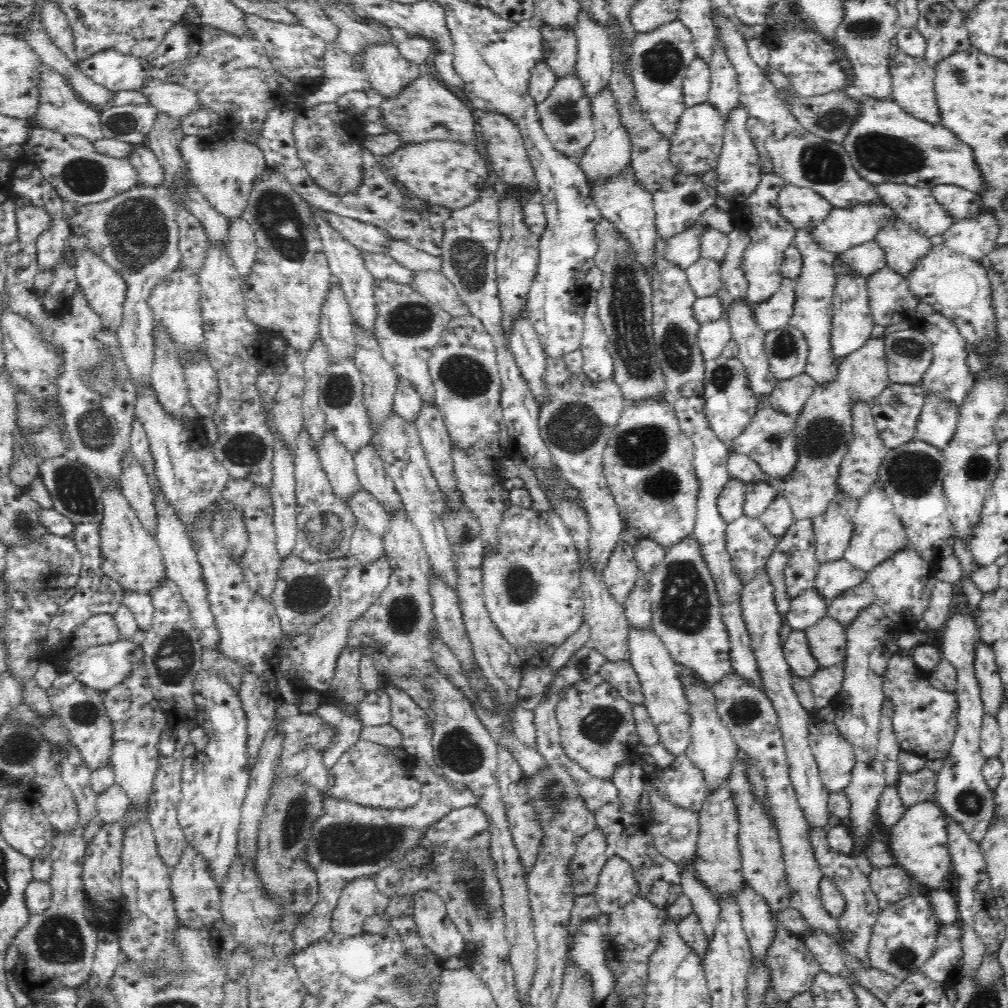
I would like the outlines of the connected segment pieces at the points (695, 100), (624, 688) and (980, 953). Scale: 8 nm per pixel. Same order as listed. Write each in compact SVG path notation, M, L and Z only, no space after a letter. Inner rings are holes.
M696 56L688 66L683 80L684 102L687 107L706 102L711 89L711 72L709 64Z
M630 660L606 661L599 671L599 676L612 685L623 699L636 705L645 704L642 685Z
M958 920L957 924L962 934L961 944L963 951L960 976L975 979L975 972L986 955L985 947L972 924L964 923L962 920Z

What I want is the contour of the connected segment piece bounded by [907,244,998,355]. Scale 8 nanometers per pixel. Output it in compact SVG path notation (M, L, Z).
M945 244L933 246L910 273L910 290L919 301L932 305L946 318L952 319L965 338L969 349L976 353L993 355L997 349L997 316L992 304L988 271L980 260L955 253Z

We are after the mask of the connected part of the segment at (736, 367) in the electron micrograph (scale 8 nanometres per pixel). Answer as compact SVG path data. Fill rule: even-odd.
M721 354L705 362L704 398L706 400L704 411L706 411L710 429L730 448L732 442L741 436L748 424L752 422L752 418L758 412L759 404L750 386L745 366L739 358L725 357Z

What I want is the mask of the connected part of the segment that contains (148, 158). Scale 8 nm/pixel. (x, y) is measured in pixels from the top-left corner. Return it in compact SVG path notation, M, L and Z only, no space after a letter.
M146 143L132 145L126 160L138 171L139 182L146 186L164 184L165 172L158 157Z

